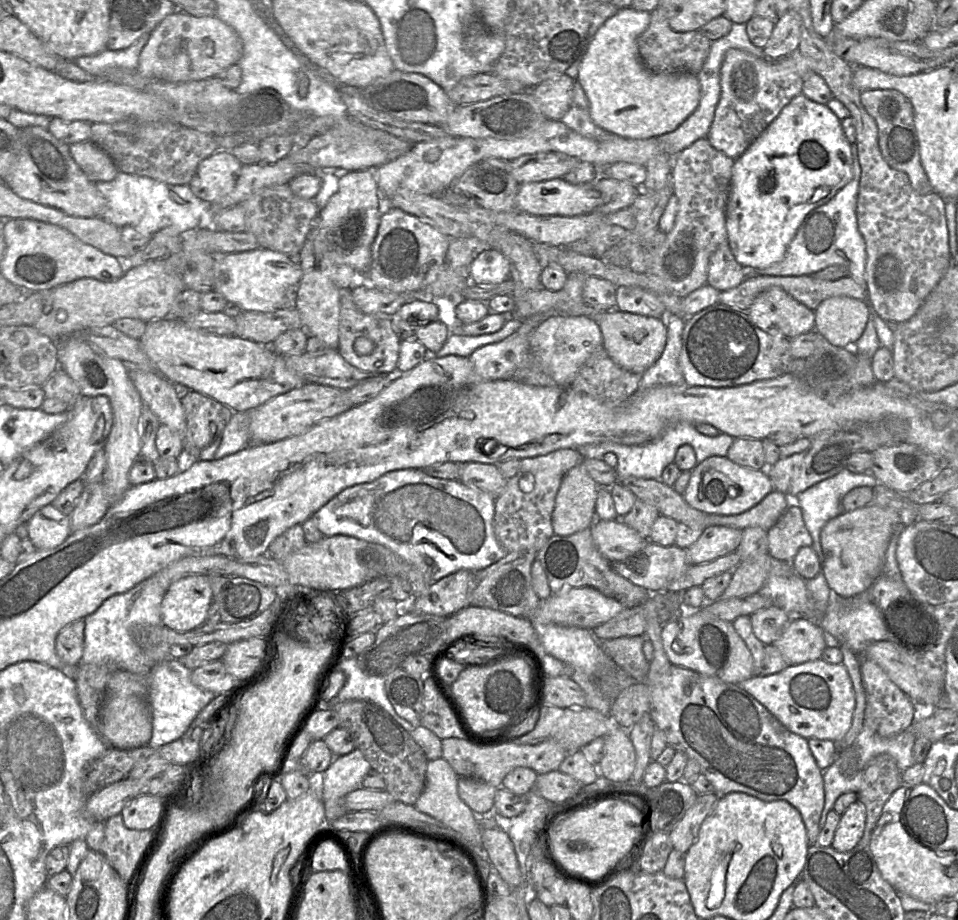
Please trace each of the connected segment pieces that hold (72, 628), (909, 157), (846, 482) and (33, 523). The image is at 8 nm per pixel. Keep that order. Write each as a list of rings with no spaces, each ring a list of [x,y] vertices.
[[[83,619],[69,623],[57,634],[55,650],[59,658],[66,664],[78,665],[83,655],[84,647]]]
[[[877,89],[861,91],[860,103],[876,124],[878,147],[889,167],[905,173],[911,186],[919,194],[926,195],[934,191],[920,160],[914,111],[910,100],[897,90]]]
[[[843,469],[835,476],[816,483],[794,498],[793,504],[797,504],[802,510],[804,523],[813,540],[812,548],[817,553],[822,566],[824,562],[824,554],[821,546],[822,528],[828,521],[845,512],[842,500],[848,492],[861,486],[875,487],[878,483],[876,477],[871,473],[858,474],[851,472],[848,469]]]
[[[52,504],[40,508],[26,524],[28,537],[37,550],[53,549],[71,534],[69,517]]]

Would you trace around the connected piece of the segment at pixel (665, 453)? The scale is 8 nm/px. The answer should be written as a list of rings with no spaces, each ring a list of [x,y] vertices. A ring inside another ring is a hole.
[[[679,423],[668,427],[658,438],[641,445],[624,445],[612,441],[601,442],[581,446],[577,451],[583,458],[603,460],[606,453],[611,452],[617,456],[618,463],[616,471],[618,477],[637,477],[644,479],[660,480],[663,470],[669,464],[674,463],[675,455],[679,447],[688,444],[693,447],[698,463],[713,456],[725,457],[728,449],[735,438],[730,435],[720,433],[718,436],[709,437],[699,433],[694,425]]]

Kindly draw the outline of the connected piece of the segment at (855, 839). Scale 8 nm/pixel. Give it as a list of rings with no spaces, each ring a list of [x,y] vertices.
[[[857,800],[840,816],[831,847],[839,852],[853,849],[863,836],[865,822],[865,806]]]

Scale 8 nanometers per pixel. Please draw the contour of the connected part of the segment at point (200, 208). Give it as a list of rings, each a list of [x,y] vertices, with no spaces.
[[[122,171],[111,181],[95,184],[107,202],[101,218],[121,229],[131,226],[144,235],[153,236],[164,228],[172,228],[179,234],[193,232],[199,227],[203,214],[212,207],[211,203],[195,196],[188,185],[169,185]]]

